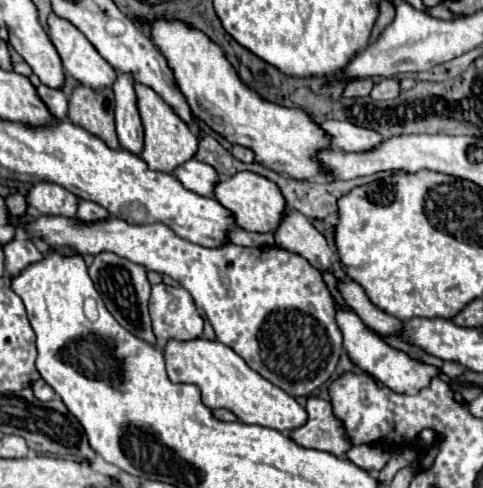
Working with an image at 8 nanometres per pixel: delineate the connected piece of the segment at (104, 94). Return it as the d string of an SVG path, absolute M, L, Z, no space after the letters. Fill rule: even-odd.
M77 86L69 100L69 120L93 136L101 138L109 148L117 150L117 134L115 134L115 96L111 88L93 90L89 86Z

